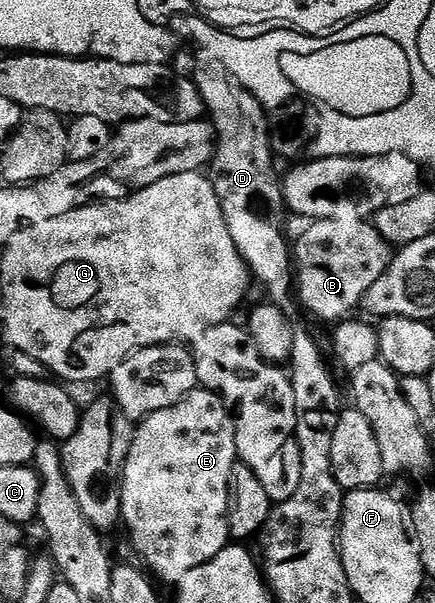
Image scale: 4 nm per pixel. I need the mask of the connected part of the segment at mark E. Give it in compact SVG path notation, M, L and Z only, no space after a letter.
M198 387L191 390L179 403L175 403L163 411L155 411L136 426L133 442L125 460L125 469L121 473L121 521L129 528L129 537L133 540L134 547L141 552L142 559L146 561L144 564L148 566L151 573L151 568L153 568L152 576L154 578L162 577L165 581L176 583L183 575L187 575L187 571L195 571L195 567L203 567L203 563L215 559L215 555L219 555L219 551L223 551L231 543L229 536L229 480L239 458L235 443L235 427L233 426L234 414L231 412L230 406L229 409L225 406L223 397L220 392Z

